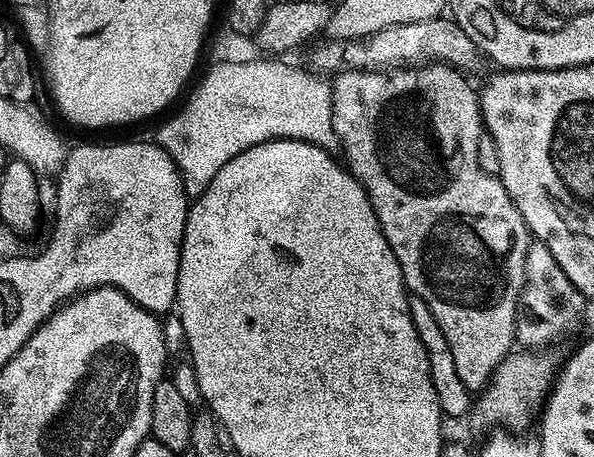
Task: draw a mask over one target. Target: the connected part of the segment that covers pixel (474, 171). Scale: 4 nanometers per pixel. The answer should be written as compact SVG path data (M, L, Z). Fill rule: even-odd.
M441 63L398 67L393 71L342 71L335 76L338 78L333 78L332 92L334 130L338 136L341 156L354 178L366 188L378 224L382 226L382 234L388 239L388 247L392 247L400 263L402 280L405 281L407 290L413 296L424 299L432 315L436 315L436 323L440 323L440 331L444 331L444 339L448 339L448 347L452 347L452 360L456 362L456 371L464 382L464 387L471 391L481 391L516 345L515 333L520 316L522 289L525 287L525 257L528 255L532 234L524 223L516 203L512 203L508 191L502 185L502 180L482 170L477 161L477 147L484 134L482 103L479 90L473 89L466 82L466 76L465 72Z

